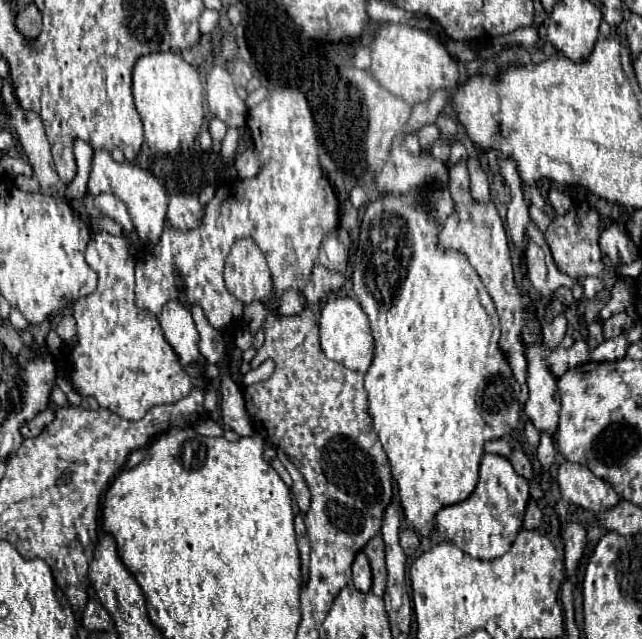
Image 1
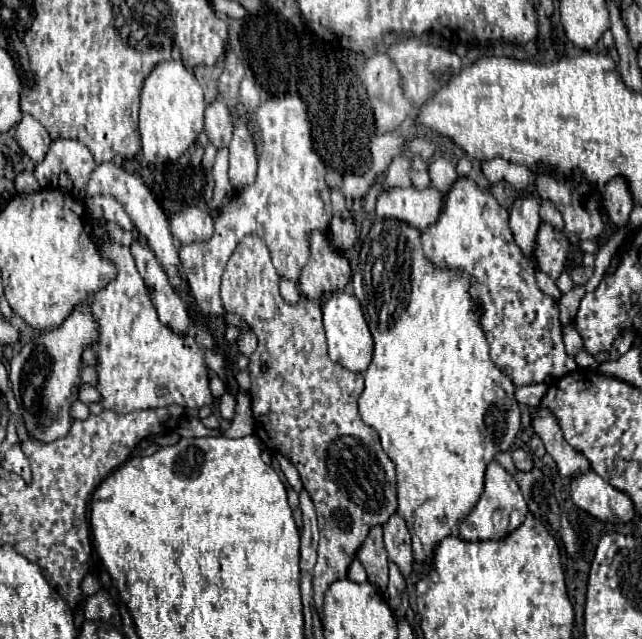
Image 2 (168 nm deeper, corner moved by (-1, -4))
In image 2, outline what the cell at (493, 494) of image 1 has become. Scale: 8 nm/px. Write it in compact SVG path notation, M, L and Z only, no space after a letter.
M495 460L487 466L485 472L485 490L477 502L477 506L463 518L459 524L459 538L475 542L475 540L497 540L513 532L527 516L527 502L515 482L515 478Z

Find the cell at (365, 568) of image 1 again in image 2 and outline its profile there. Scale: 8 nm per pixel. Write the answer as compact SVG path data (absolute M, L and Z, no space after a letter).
M355 558L353 562L351 562L347 578L349 578L349 580L353 580L353 582L365 582L365 580L367 580L367 574L365 574L365 568L361 566L361 562L359 562L357 558Z

